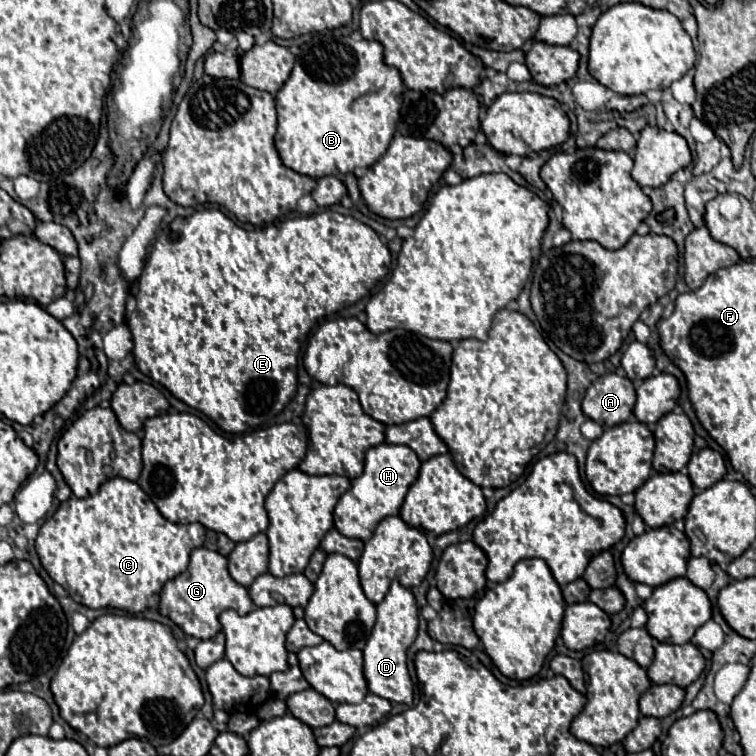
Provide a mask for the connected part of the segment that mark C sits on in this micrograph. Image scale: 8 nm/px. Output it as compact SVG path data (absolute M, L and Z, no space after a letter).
M109 478L97 494L61 502L57 512L45 520L35 540L35 550L47 574L61 584L69 596L87 608L119 608L129 614L139 614L145 608L159 604L161 586L181 574L189 564L193 548L203 546L205 528L201 524L173 524L165 520L151 498L131 480Z

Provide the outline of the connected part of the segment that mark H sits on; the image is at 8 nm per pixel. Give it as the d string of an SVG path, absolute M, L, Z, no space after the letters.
M395 444L373 446L365 454L363 474L351 480L351 488L339 498L335 506L335 528L347 538L369 540L375 526L383 518L399 514L403 498L419 474L419 466L421 462L409 446L395 446Z

